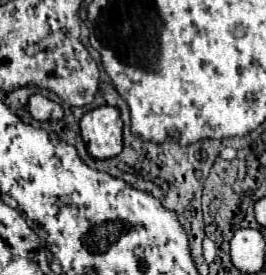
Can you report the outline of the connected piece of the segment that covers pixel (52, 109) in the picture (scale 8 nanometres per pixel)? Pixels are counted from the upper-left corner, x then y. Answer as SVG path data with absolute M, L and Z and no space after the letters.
M32 95L28 101L28 111L36 121L58 121L62 119L64 111L58 103L42 97L42 95Z

